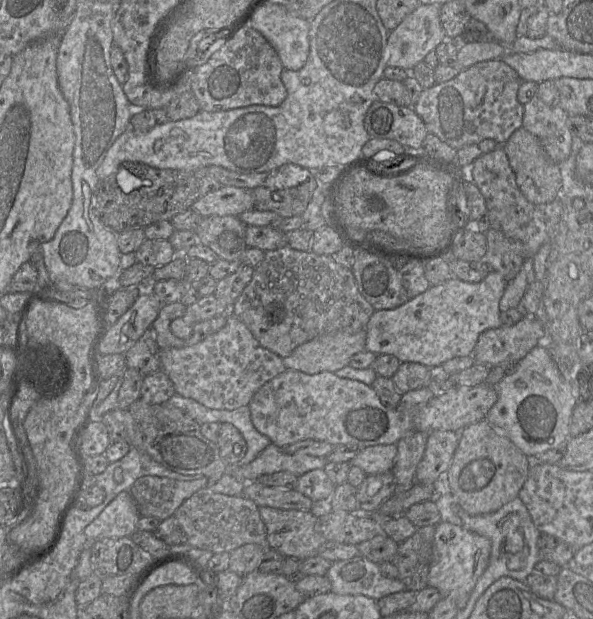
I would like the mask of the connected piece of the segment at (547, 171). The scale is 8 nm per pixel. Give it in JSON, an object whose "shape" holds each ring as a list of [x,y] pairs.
{"shape":[[[521,126],[502,146],[515,173],[517,186],[530,203],[546,204],[560,197],[562,177],[559,165],[548,157],[536,136]]]}

